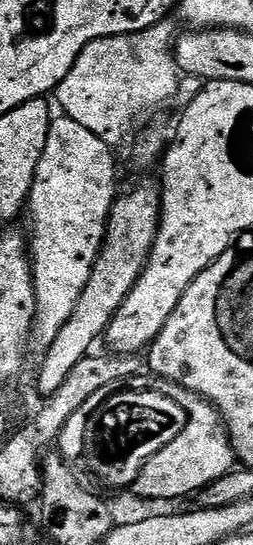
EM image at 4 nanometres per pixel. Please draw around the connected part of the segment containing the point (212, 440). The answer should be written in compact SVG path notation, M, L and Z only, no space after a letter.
M164 379L159 384L160 393L181 405L190 406L189 421L180 435L176 435L175 439L170 440L158 453L151 454L149 460L139 468L133 486L142 489L142 494L146 498L187 498L191 496L190 493L201 492L208 483L231 472L236 463L236 454L225 421L206 398L194 400L193 393L182 387L179 382Z

